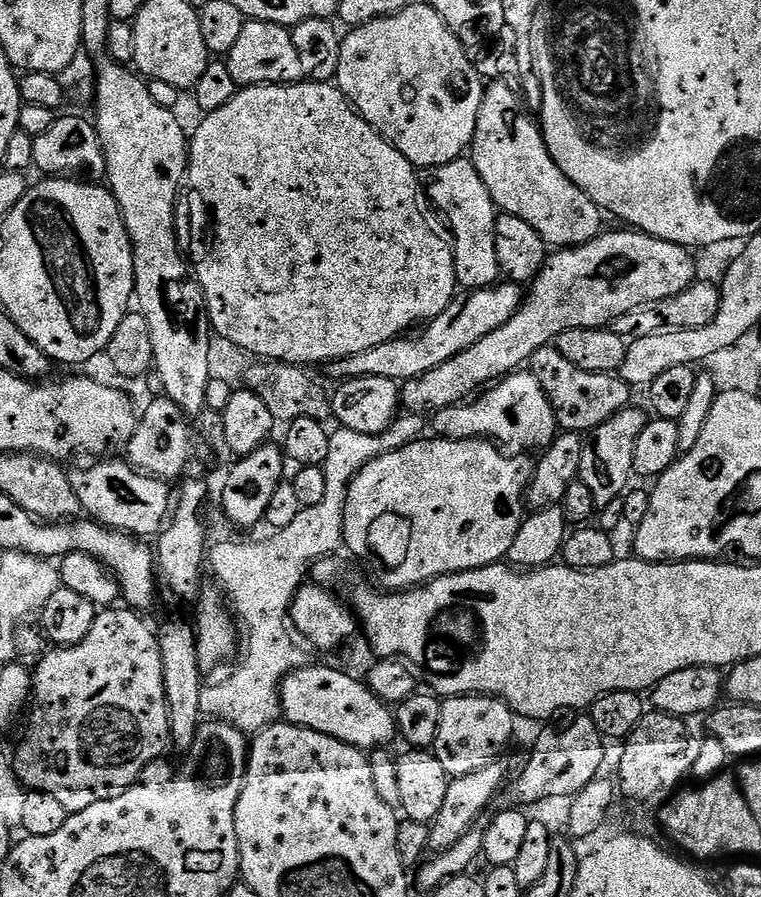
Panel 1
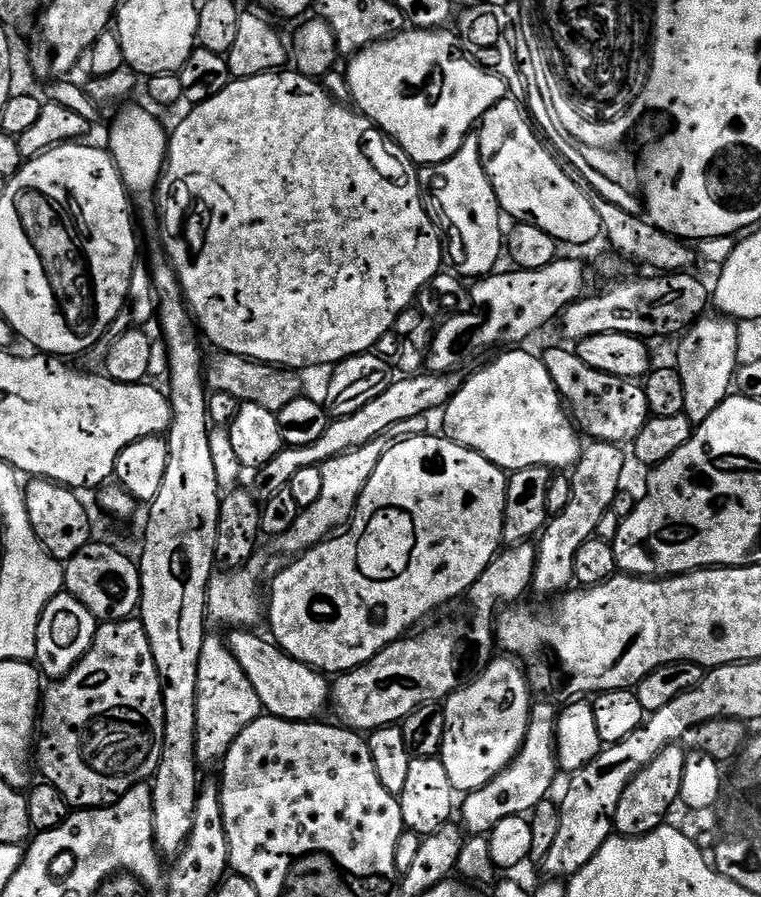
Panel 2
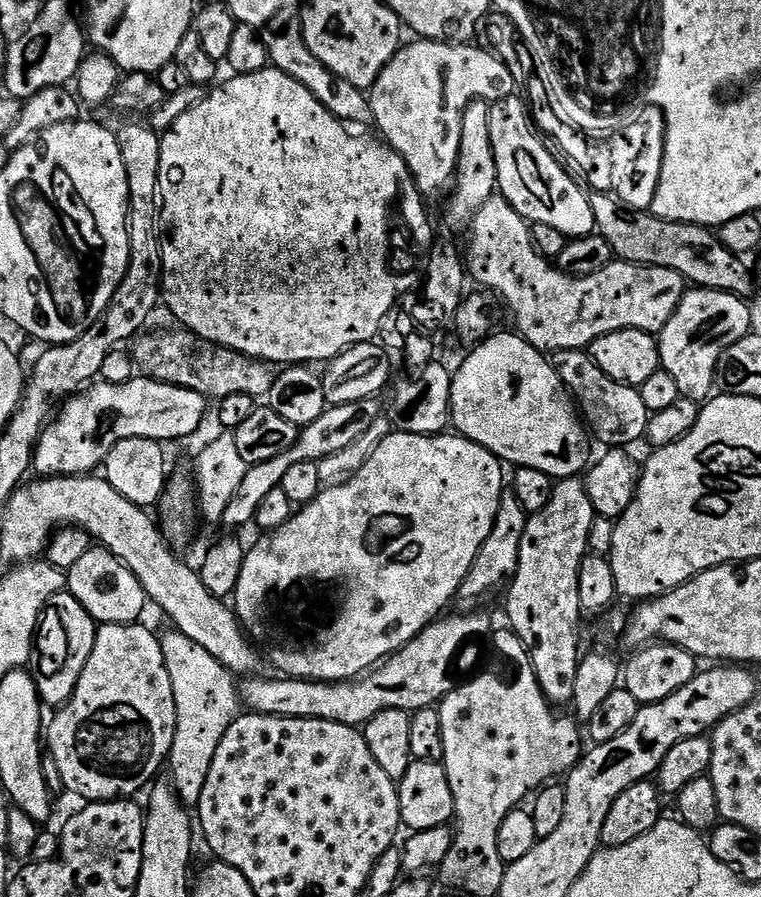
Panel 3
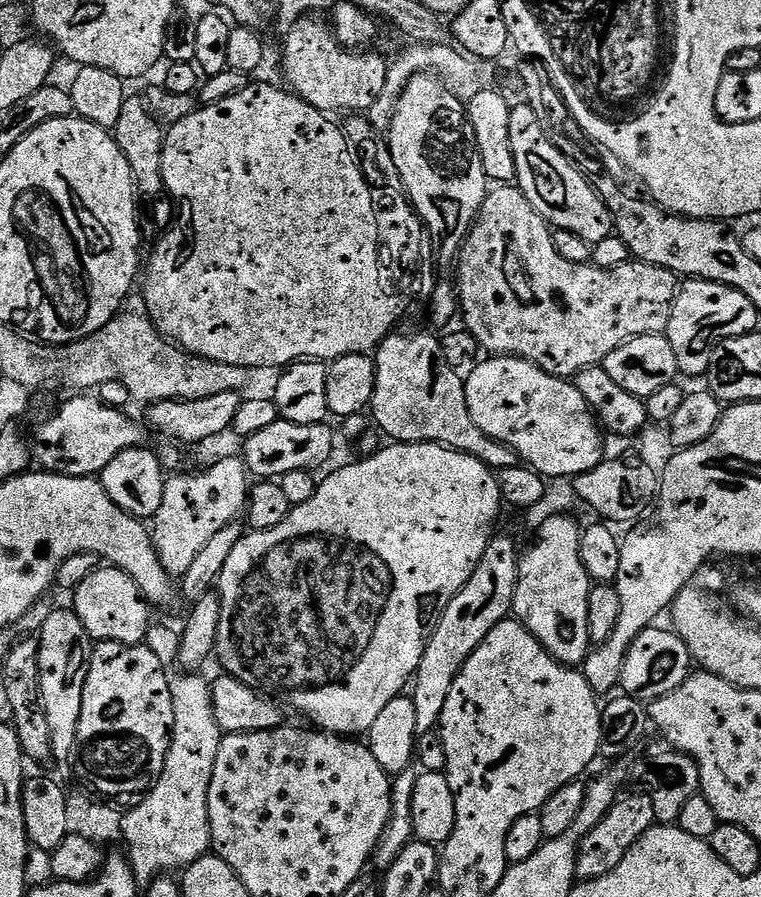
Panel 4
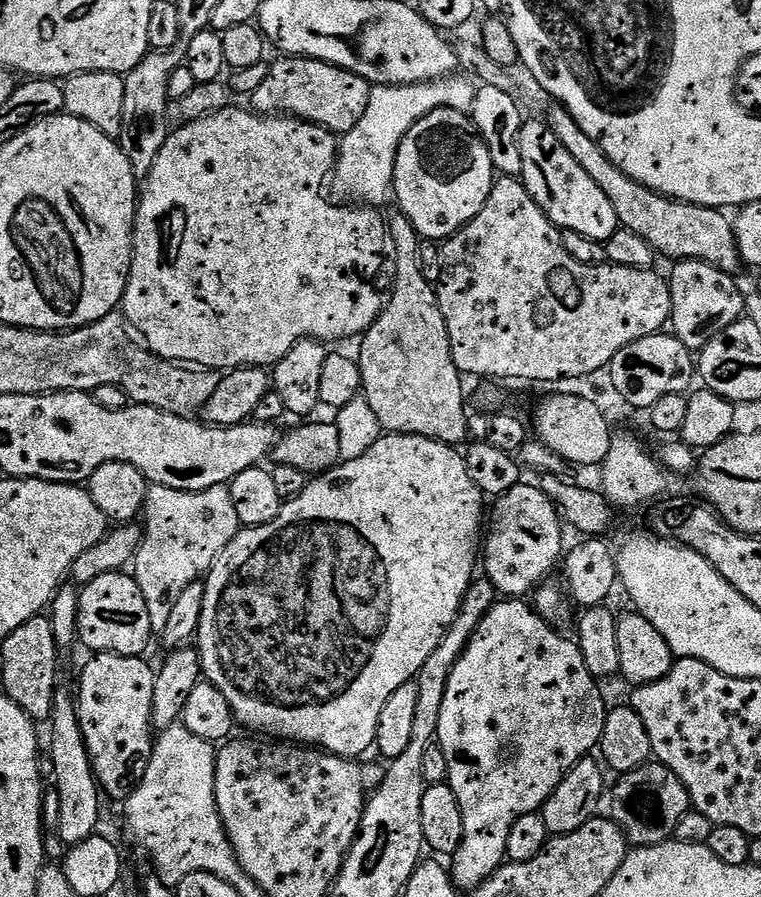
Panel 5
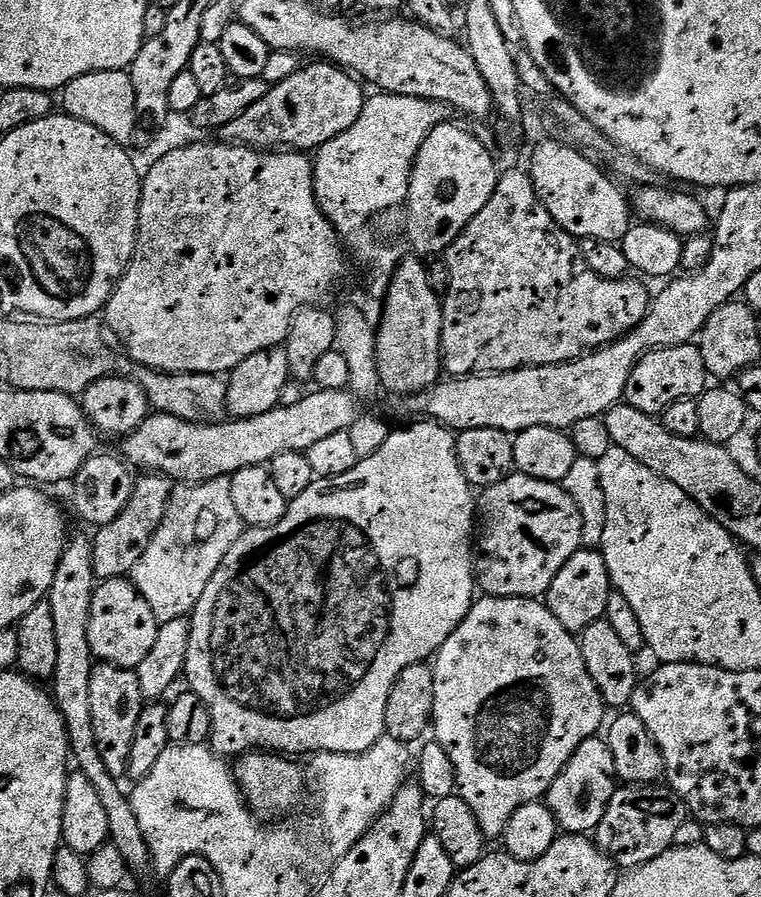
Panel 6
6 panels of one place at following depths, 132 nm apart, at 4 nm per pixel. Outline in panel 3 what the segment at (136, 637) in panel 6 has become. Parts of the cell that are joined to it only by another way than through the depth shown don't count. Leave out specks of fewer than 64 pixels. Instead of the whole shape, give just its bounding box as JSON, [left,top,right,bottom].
[67,546,146,624]

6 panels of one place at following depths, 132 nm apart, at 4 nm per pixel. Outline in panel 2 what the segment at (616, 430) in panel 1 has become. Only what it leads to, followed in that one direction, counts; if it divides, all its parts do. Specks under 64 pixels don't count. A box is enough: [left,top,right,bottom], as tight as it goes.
[531,442,625,597]

